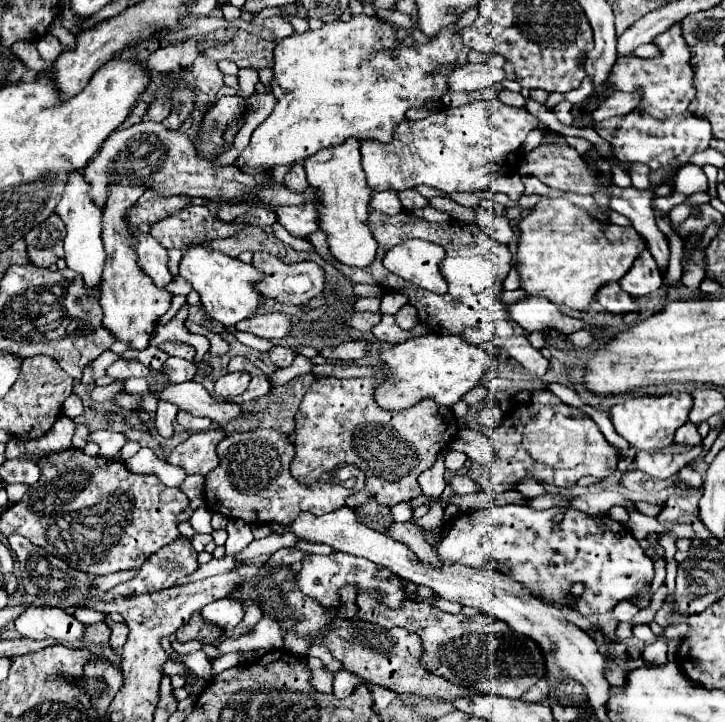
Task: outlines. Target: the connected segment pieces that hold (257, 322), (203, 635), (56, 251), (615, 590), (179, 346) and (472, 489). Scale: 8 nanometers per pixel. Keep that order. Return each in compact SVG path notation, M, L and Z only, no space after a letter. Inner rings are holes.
M268 313L268 315L254 315L250 319L244 319L236 325L236 329L252 333L262 339L278 341L292 331L292 323L290 323L290 315Z
M196 611L175 635L179 643L197 640L202 644L210 644L220 638L223 632L222 627L205 622L200 611Z
M50 215L44 223L36 225L36 229L30 229L24 235L24 241L30 265L50 267L60 257L64 257L64 223L58 217Z
M504 505L504 507L488 507L482 511L466 511L460 517L450 521L448 535L440 545L436 545L436 551L442 559L442 563L454 565L462 563L468 567L483 569L490 559L500 567L502 573L512 575L514 581L520 581L524 587L532 589L536 597L542 601L548 601L556 607L574 607L582 615L600 615L614 609L616 601L622 601L630 595L634 595L638 589L648 585L654 579L654 563L650 557L644 555L644 551L638 547L636 539L630 535L630 531L620 523L610 519L610 515L586 515L576 509L564 511L564 521L554 523L552 517L556 515L556 507L548 511L534 511L526 505ZM574 583L584 583L584 595L578 601L568 601L566 591Z
M162 343L158 349L162 349L164 353L168 353L170 357L182 357L182 359L188 359L192 361L194 359L194 347L186 345L186 343Z
M454 475L450 479L450 485L452 485L454 493L458 493L458 495L470 495L470 493L478 493L480 491L480 487L476 483L472 483L470 477L458 477L458 475Z

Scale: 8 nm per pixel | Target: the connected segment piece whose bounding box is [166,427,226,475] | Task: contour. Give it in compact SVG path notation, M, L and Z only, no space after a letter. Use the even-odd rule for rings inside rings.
M220 427L194 433L184 443L176 445L170 451L170 455L166 457L166 461L172 465L180 465L190 475L192 473L206 475L208 471L212 471L218 465L216 445L222 441L224 435L226 435L226 431Z

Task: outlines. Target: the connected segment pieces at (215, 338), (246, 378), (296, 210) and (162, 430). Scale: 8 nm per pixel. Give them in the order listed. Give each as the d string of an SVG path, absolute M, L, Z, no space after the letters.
M208 333L208 339L210 339L210 353L212 353L212 355L222 357L222 355L228 351L228 343L226 343L220 335Z
M244 371L227 373L216 381L214 391L224 399L232 399L236 395L242 395L244 389L248 389L248 383L250 383L250 373L244 373Z
M312 203L276 207L278 223L294 237L308 237L318 229L318 213Z
M158 401L158 411L156 411L156 417L154 417L154 425L156 425L156 431L168 439L174 435L174 417L176 417L178 409L172 405L172 403L166 403L166 401Z

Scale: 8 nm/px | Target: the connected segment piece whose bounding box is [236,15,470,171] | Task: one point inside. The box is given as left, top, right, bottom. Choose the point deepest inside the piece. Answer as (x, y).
(353, 79)

